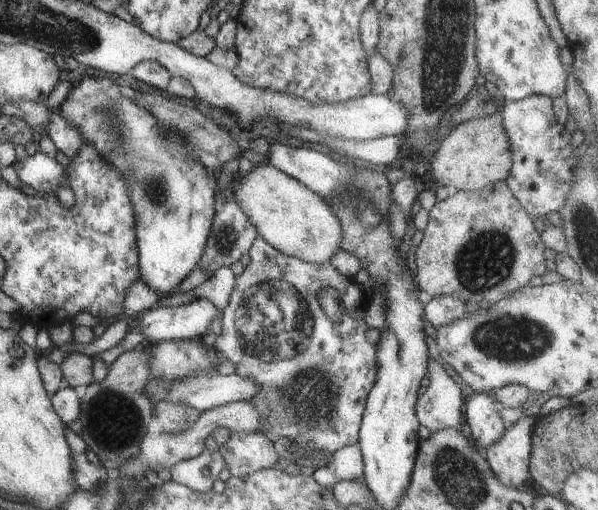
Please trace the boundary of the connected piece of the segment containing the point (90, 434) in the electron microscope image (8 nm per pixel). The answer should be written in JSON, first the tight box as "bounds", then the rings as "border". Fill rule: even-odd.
{"bounds":[79,347,153,469],"border":[[[145,347],[119,354],[107,367],[101,382],[91,382],[81,396],[79,406],[79,437],[95,452],[96,458],[106,469],[117,468],[139,452],[139,442],[147,433],[153,402],[145,398],[141,388],[148,380],[149,356]]]}

